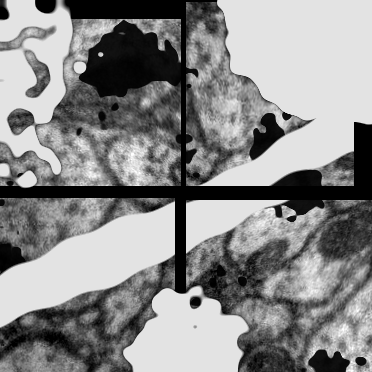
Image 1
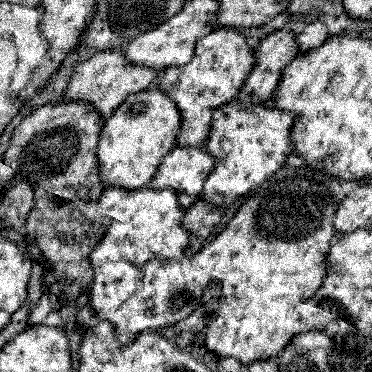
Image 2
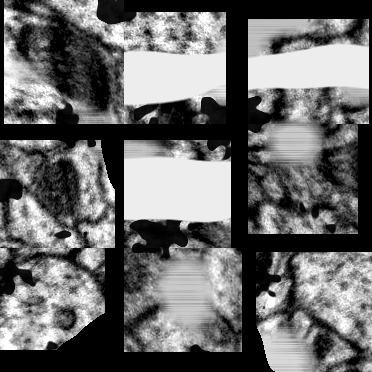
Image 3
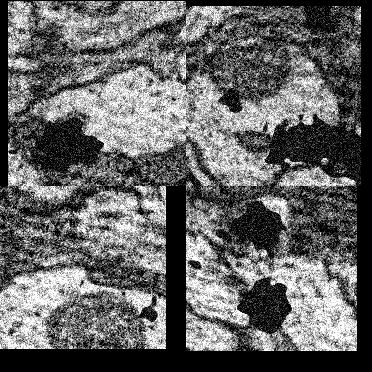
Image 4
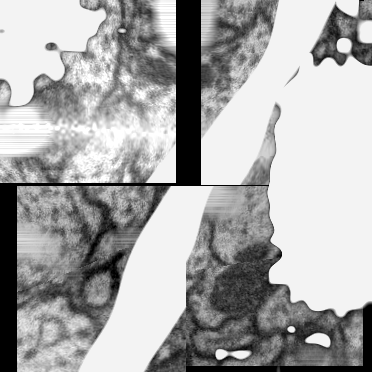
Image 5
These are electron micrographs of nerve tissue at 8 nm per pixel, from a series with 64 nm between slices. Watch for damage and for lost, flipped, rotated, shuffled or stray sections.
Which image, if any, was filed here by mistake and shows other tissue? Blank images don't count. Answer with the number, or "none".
4

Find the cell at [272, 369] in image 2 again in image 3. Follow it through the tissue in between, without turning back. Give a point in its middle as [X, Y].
[301, 323]

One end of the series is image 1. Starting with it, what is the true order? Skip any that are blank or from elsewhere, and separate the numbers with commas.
1, 5, 3, 2

